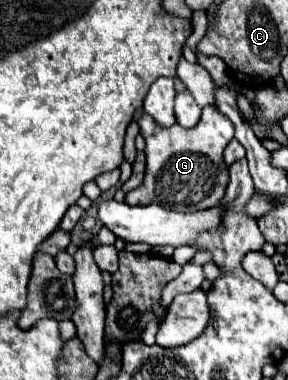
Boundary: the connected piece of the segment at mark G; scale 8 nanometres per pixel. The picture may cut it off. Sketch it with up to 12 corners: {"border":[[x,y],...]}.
{"border":[[141,115],[147,169],[129,205],[193,213],[225,193],[233,123],[193,129]]}

